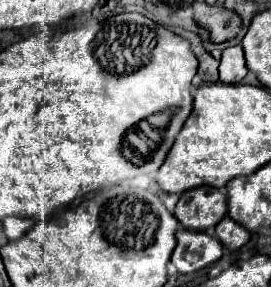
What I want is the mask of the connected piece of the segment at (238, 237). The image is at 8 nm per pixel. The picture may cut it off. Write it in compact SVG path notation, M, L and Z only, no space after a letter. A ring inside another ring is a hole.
M224 217L216 227L214 227L214 235L218 241L222 241L224 247L228 247L230 251L238 251L248 239L250 239L250 233L238 225L236 221L232 221L230 217Z

